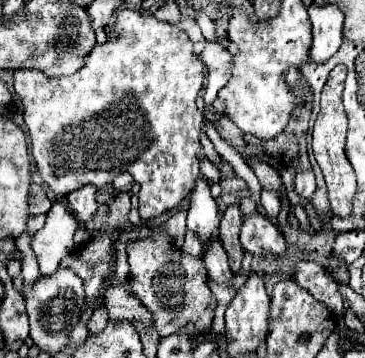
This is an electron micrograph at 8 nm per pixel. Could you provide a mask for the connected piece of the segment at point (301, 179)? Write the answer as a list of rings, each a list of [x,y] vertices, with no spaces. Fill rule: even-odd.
[[[310,170],[310,172],[296,174],[296,178],[294,178],[294,190],[296,190],[296,192],[302,196],[302,198],[310,200],[310,198],[312,198],[312,194],[314,194],[314,190],[316,190],[314,172]]]

